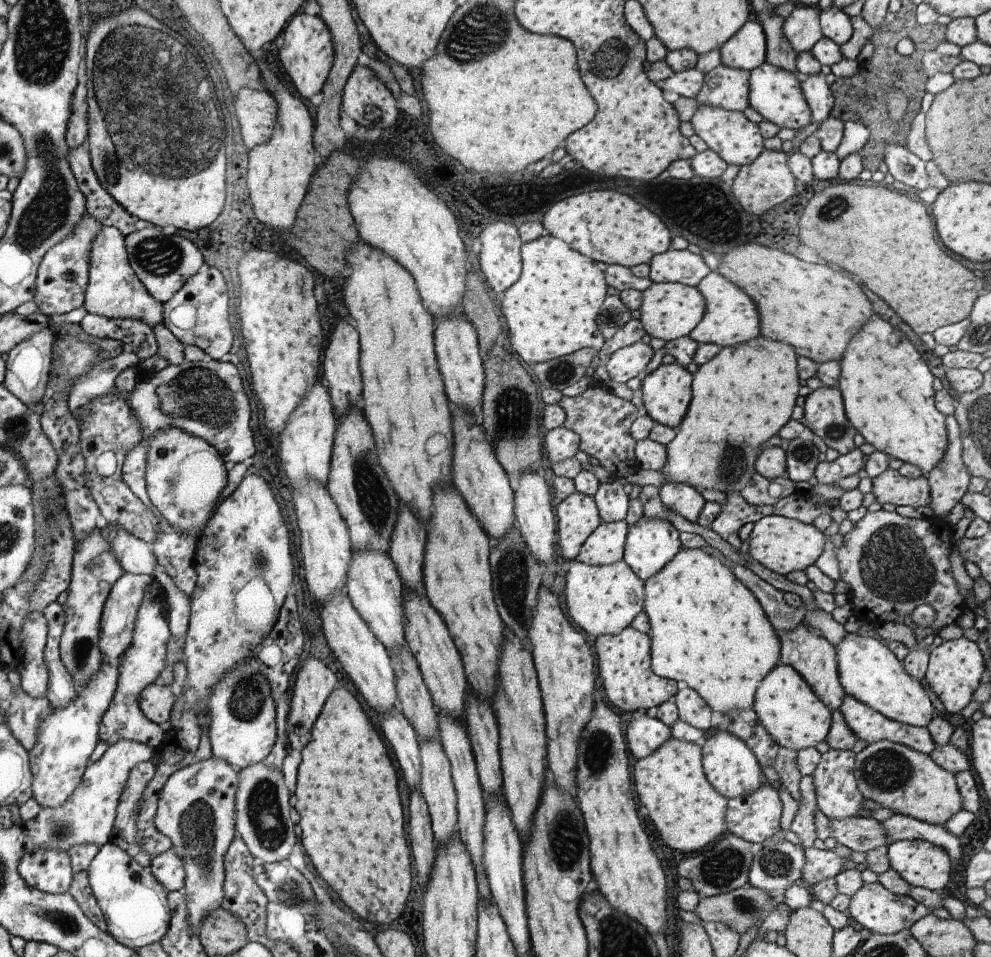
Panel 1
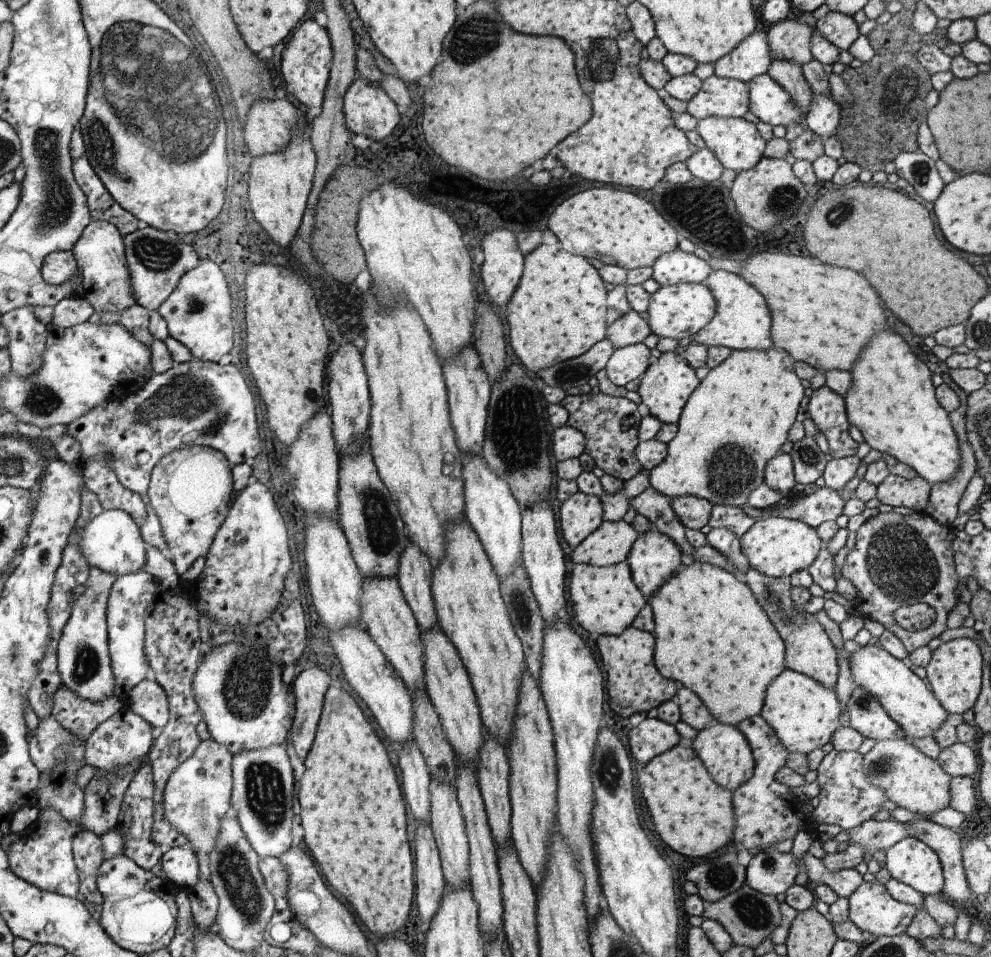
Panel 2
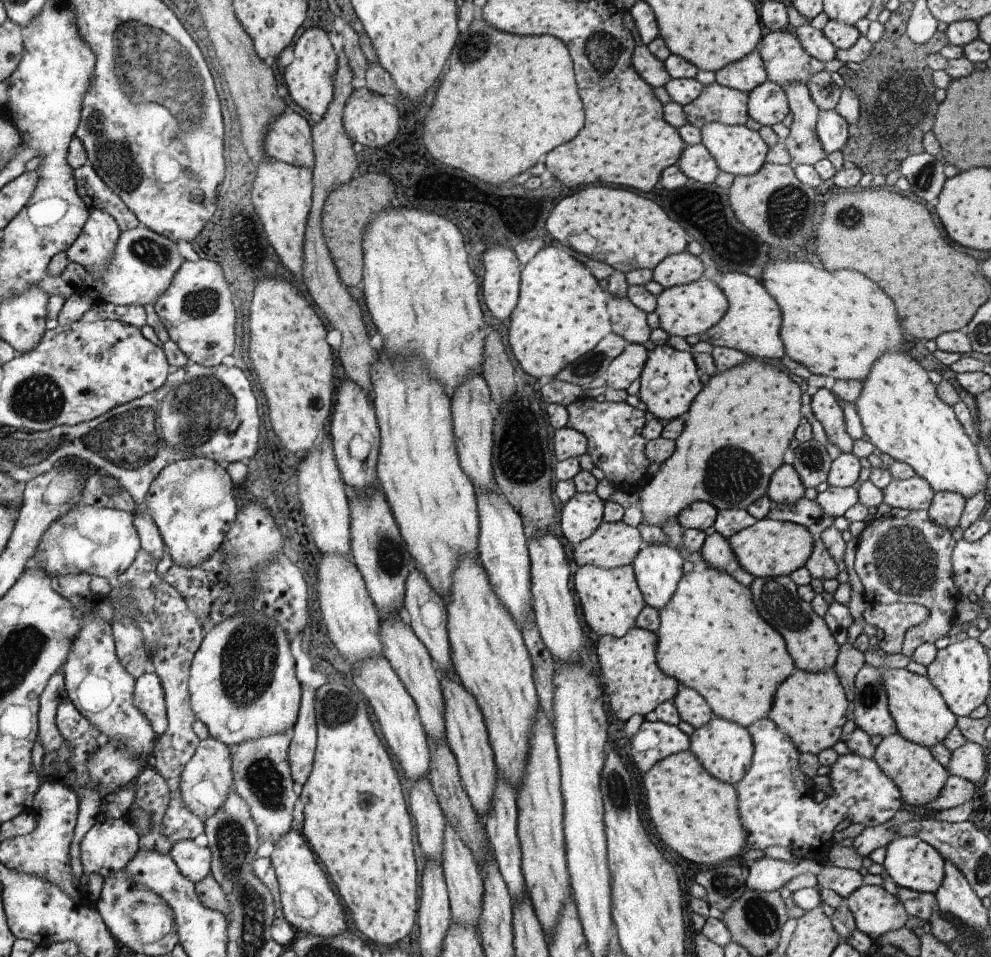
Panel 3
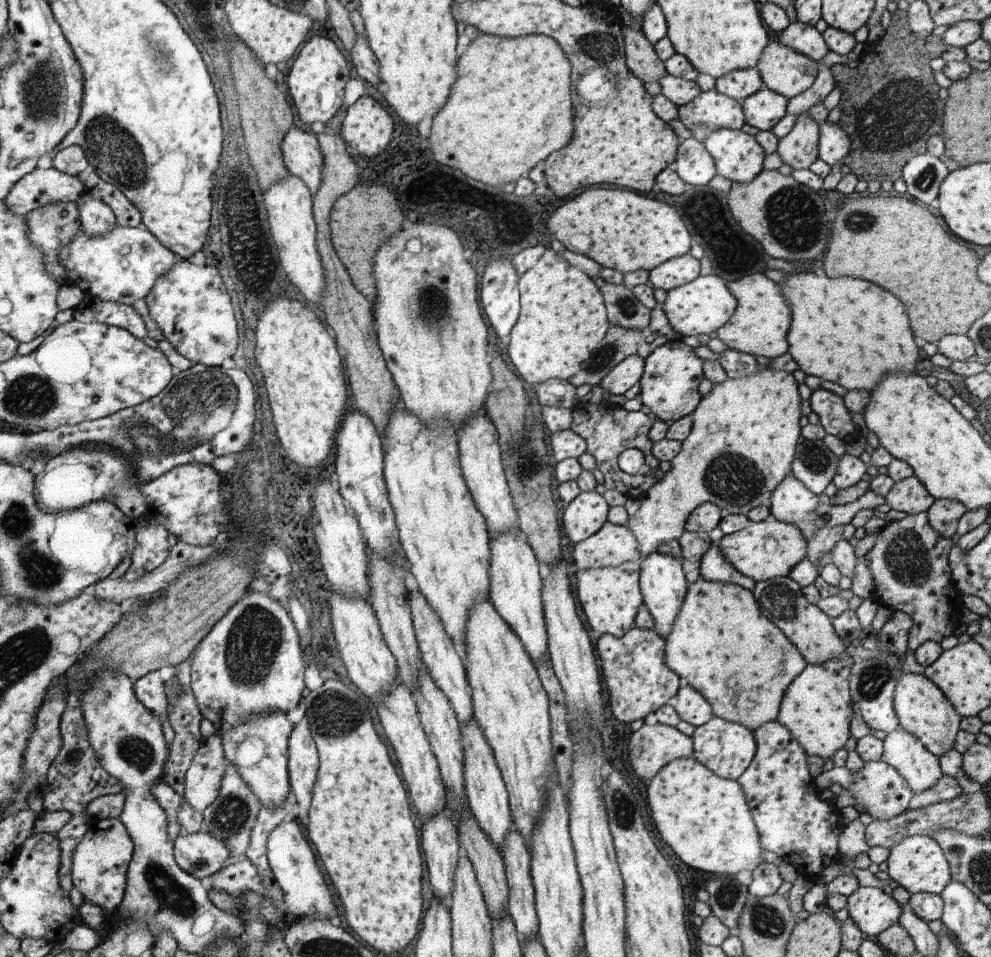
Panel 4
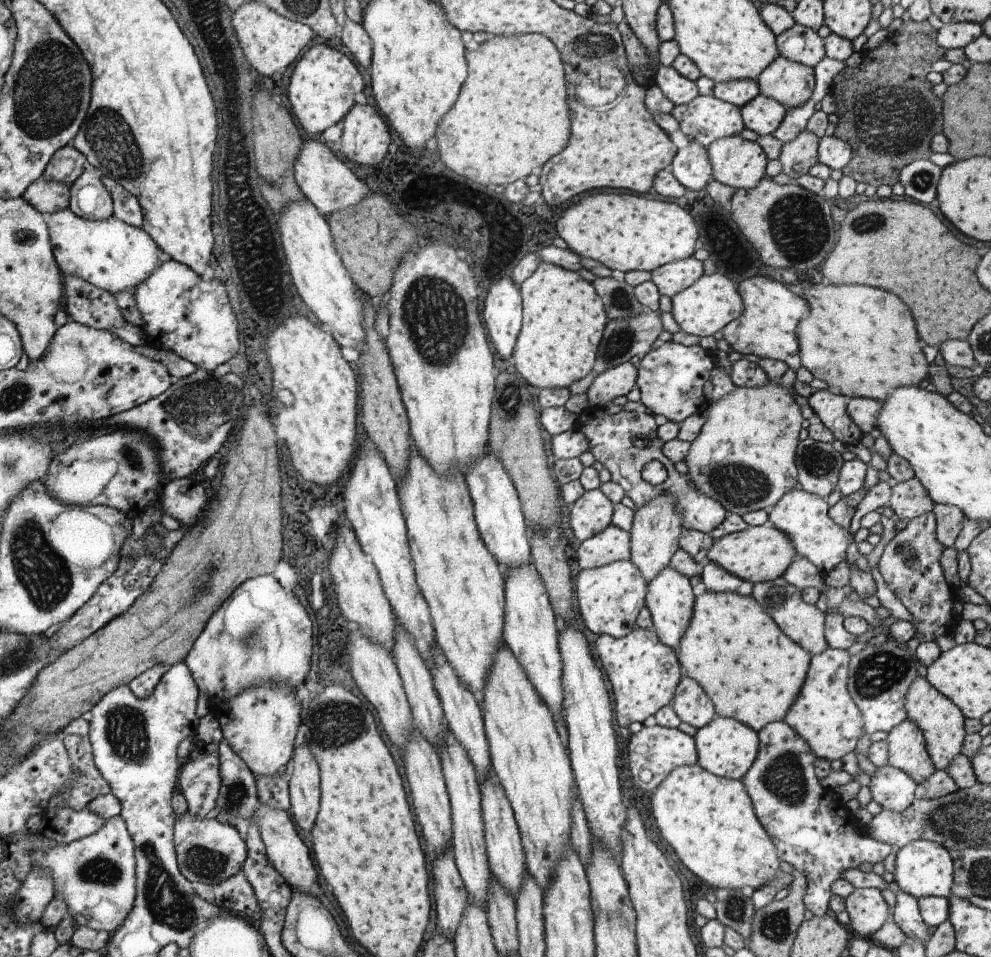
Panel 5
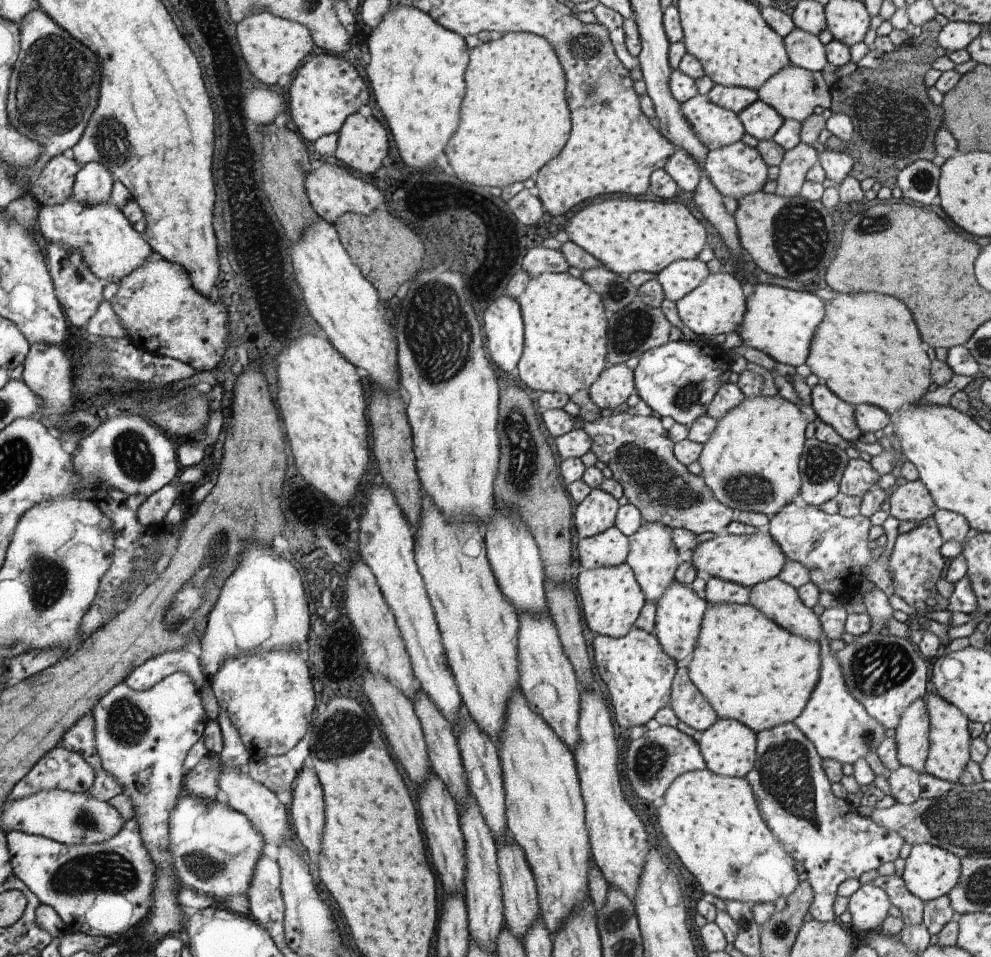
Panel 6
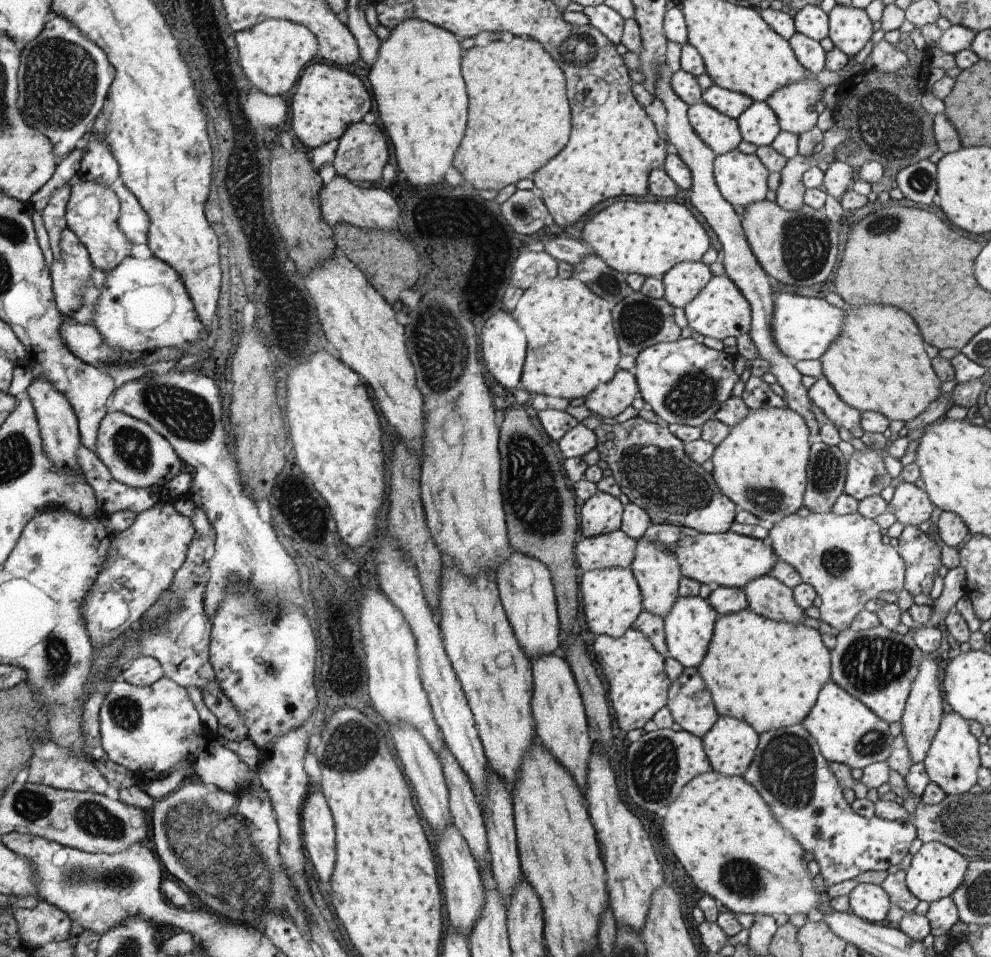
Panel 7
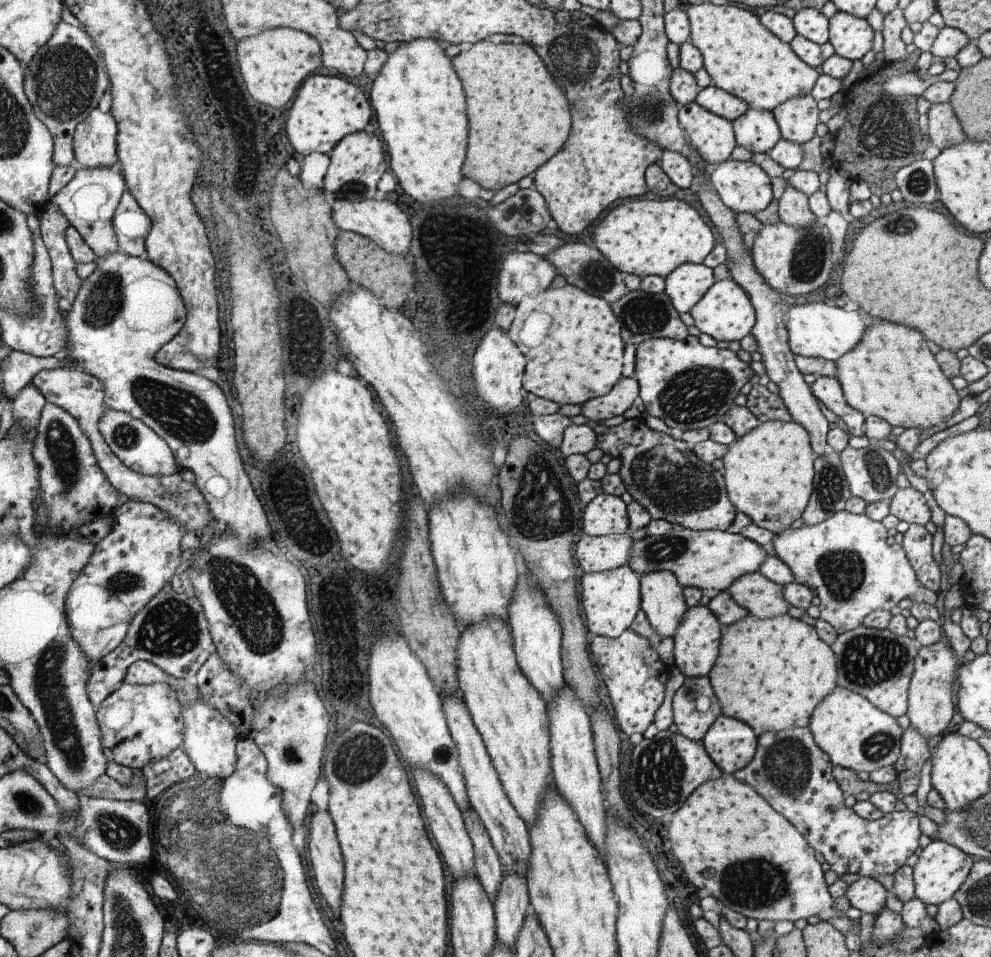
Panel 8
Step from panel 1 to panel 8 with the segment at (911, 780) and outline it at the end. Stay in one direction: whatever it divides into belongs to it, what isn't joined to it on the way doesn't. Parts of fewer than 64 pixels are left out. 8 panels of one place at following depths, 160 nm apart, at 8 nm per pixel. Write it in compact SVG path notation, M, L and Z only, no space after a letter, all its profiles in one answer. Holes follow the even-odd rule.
M938 641L929 647L919 649L917 652L911 681L909 684L909 695L907 698L907 714L909 718L910 727L915 728L919 734L928 740L931 744L936 742L940 736L948 729L946 726L950 724L952 716L954 716L954 704L952 703L952 682L956 679L956 659L952 656L951 644L948 642Z

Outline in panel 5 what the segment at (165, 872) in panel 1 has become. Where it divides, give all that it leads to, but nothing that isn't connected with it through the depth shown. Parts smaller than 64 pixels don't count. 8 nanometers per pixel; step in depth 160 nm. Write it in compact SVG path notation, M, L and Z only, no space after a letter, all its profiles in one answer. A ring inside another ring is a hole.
M188 812L175 822L175 848L178 851L179 868L193 884L222 883L240 872L248 856L246 840L240 838L236 827L220 823L218 819L193 817Z

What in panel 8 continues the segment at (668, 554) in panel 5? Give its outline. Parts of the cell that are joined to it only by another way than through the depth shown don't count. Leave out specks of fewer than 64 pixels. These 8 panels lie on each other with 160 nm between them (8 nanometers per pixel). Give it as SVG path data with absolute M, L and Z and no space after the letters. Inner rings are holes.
M669 570L649 572L641 578L641 609L660 635L673 637L687 611L683 587Z

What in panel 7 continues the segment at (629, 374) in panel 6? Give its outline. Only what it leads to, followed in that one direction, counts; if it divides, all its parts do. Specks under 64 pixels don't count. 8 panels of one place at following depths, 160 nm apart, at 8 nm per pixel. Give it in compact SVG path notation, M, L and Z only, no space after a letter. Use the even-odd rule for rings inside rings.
M619 368L612 380L599 384L585 398L585 405L594 415L614 418L632 404L638 391L634 371Z

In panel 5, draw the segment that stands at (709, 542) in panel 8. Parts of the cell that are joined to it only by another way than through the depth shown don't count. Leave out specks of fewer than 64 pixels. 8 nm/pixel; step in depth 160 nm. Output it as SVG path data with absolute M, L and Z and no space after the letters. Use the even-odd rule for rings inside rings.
M768 521L763 525L749 526L715 540L707 552L706 560L755 585L782 577L797 556L794 543L789 536Z

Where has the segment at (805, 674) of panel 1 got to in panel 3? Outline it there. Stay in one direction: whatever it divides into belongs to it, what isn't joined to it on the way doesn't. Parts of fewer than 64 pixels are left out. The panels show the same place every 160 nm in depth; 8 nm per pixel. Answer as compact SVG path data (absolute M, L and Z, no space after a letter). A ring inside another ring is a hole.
M789 576L755 577L750 586L759 615L784 637L795 668L811 673L828 673L834 669L839 644L826 621L814 612L812 605L800 598L798 585Z

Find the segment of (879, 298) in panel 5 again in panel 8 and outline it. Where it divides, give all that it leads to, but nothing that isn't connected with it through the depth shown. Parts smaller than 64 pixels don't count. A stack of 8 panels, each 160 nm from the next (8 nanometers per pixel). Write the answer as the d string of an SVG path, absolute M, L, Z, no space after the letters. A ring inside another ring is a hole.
M874 318L872 324L867 326L867 331L864 331L863 339L860 339L851 351L843 354L835 365L835 377L841 384L846 402L865 417L880 417L887 420L892 427L920 427L925 431L931 426L936 426L944 418L952 416L961 400L950 379L942 372L935 356L928 349L928 342L924 340L924 336L916 328L908 328L904 324L892 324L886 319Z

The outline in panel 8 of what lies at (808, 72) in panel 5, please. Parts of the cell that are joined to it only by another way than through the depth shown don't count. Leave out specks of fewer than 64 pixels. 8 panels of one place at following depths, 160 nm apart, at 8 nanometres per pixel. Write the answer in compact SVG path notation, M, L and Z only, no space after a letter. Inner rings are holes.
M811 93L785 100L771 111L786 140L801 145L816 136L819 110Z

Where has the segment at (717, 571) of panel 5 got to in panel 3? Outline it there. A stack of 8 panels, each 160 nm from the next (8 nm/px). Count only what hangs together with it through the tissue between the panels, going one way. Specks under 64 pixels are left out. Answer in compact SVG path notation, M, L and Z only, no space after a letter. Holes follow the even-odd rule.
M715 532L705 538L700 551L701 557L710 567L717 571L727 572L733 579L746 587L751 586L755 576L741 567L729 539Z

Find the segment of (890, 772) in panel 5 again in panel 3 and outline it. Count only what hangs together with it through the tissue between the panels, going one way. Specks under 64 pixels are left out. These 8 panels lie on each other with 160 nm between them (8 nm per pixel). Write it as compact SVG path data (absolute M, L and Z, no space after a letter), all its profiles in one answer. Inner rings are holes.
M768 717L753 722L747 729L753 738L754 754L749 771L734 785L739 817L748 832L748 849L778 846L788 856L812 857L830 850L834 828L842 820L848 818L851 823L877 827L902 810L904 802L897 786L873 758L856 753L838 755L828 773L834 794L815 802L799 767L800 752L788 733Z

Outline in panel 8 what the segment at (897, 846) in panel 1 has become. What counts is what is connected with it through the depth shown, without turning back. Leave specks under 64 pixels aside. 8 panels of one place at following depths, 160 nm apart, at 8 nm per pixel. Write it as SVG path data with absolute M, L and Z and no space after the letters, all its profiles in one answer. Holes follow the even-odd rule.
M932 840L928 846L922 849L918 855L918 861L913 867L913 883L915 886L915 896L926 906L950 900L956 891L964 884L975 857L966 854L957 846L948 844L940 840Z

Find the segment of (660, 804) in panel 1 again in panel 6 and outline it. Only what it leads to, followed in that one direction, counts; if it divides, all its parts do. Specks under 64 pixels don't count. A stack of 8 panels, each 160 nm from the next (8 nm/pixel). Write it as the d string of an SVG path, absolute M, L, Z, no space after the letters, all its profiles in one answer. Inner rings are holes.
M707 768L678 776L664 793L664 804L658 808L658 824L691 878L699 883L705 896L724 901L735 900L756 903L774 903L780 896L788 898L798 886L795 860L783 849L782 843L762 820L750 783L746 778L727 777Z

